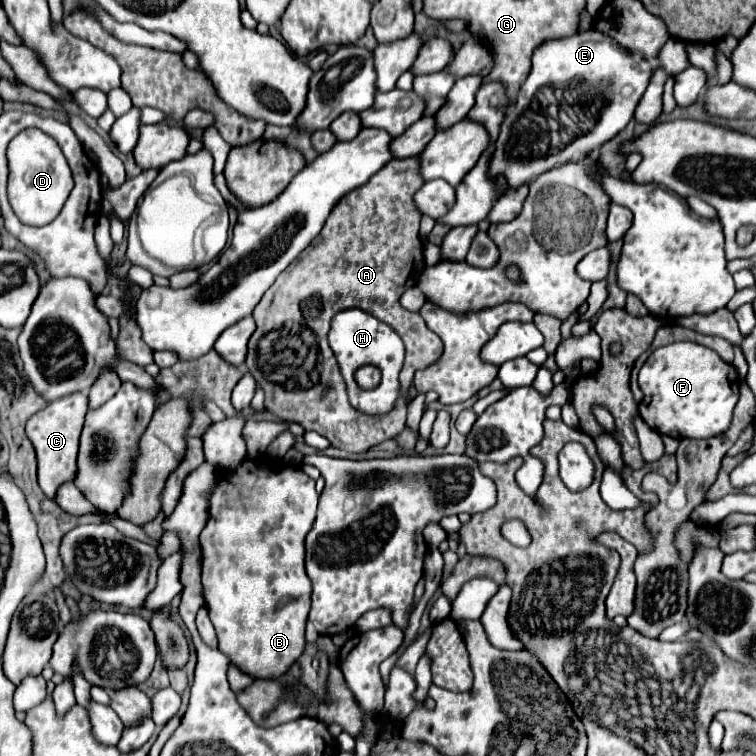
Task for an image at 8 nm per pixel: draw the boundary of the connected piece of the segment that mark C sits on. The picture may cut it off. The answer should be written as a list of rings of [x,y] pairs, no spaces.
[[[74,392],[70,396],[50,402],[44,410],[36,412],[26,422],[26,436],[30,438],[38,458],[38,484],[46,492],[46,496],[54,498],[56,488],[74,478],[78,440],[80,440],[86,410],[88,410],[88,396],[84,392]]]

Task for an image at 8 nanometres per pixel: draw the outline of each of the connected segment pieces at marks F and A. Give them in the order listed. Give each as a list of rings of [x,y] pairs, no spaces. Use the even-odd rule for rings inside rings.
[[[674,342],[654,350],[638,374],[644,392],[640,416],[660,434],[682,438],[712,438],[728,430],[738,402],[738,372],[714,350],[696,342]]]
[[[406,158],[406,160],[390,160],[386,166],[382,166],[366,184],[360,188],[354,188],[348,192],[334,210],[330,212],[322,232],[318,234],[318,240],[314,246],[306,248],[300,254],[298,262],[292,262],[278,278],[276,282],[266,290],[262,300],[256,304],[252,316],[256,320],[256,330],[248,342],[248,354],[246,354],[246,366],[250,374],[256,378],[258,386],[266,392],[266,410],[278,416],[280,420],[298,422],[306,430],[314,430],[330,440],[332,446],[346,450],[346,452],[366,452],[368,448],[396,438],[406,428],[406,396],[412,386],[414,372],[420,368],[426,368],[426,364],[432,364],[438,360],[442,352],[442,342],[438,336],[426,326],[424,318],[418,312],[410,312],[402,308],[400,296],[416,286],[418,276],[424,268],[424,244],[418,236],[420,226],[420,214],[414,208],[412,196],[422,186],[422,178],[418,176],[418,158]],[[346,308],[362,308],[370,314],[376,314],[378,320],[386,322],[396,330],[396,334],[402,338],[406,346],[406,360],[404,368],[400,372],[400,398],[396,400],[394,408],[388,414],[370,416],[364,412],[358,412],[346,396],[346,384],[340,376],[338,364],[334,360],[334,354],[328,348],[328,328],[334,314]]]

